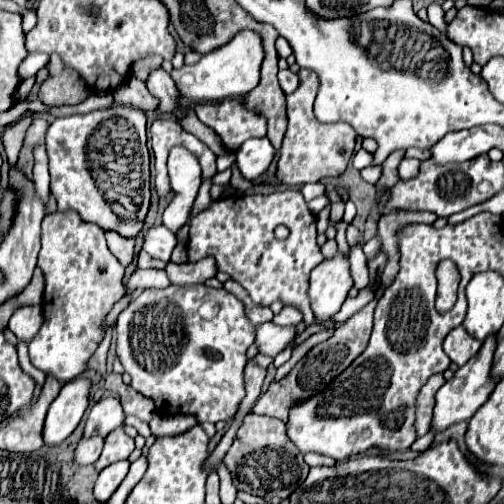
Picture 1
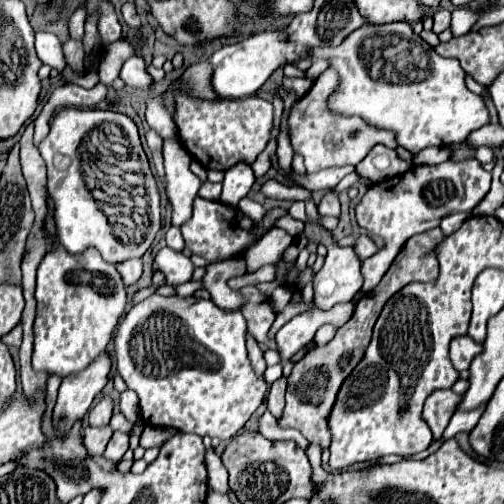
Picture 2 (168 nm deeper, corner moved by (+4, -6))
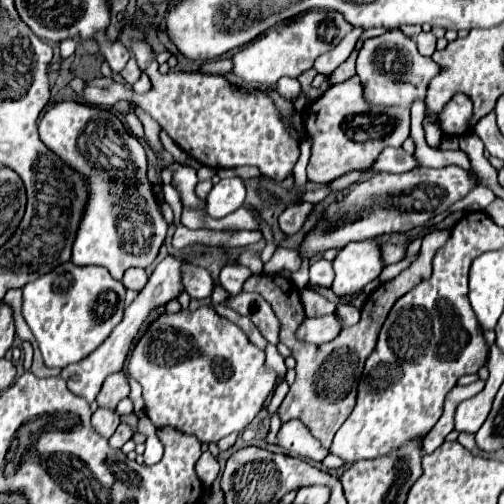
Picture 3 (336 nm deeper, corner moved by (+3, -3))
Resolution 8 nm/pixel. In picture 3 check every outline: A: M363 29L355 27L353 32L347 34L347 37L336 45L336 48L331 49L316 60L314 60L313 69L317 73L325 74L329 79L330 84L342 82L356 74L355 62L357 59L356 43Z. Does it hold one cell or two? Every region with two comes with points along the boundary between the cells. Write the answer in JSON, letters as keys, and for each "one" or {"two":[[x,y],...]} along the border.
{"A":{"two":[[353,49],[341,63],[328,77]]}}

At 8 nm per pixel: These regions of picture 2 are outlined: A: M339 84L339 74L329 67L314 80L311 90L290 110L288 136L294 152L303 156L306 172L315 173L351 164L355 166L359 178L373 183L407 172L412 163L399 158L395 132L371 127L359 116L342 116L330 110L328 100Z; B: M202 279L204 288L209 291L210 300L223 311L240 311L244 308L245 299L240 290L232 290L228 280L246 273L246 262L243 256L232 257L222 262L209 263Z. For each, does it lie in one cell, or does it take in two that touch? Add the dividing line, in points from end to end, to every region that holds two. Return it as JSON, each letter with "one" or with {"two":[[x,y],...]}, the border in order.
{"A":{"two":[[395,149],[378,143],[355,166]]},"B":"one"}

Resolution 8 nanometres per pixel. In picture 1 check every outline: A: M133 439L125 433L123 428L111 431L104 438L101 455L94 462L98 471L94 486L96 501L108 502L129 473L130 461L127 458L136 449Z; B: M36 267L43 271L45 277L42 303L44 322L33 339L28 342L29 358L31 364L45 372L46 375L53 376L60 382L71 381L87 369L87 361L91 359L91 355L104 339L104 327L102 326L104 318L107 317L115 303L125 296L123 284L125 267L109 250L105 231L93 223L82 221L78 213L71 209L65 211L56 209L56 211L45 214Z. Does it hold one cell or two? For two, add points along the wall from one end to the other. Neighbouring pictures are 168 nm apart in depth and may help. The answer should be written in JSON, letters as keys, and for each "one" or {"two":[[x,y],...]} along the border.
{"A":{"two":[[126,459],[113,461],[98,471]]},"B":"one"}

